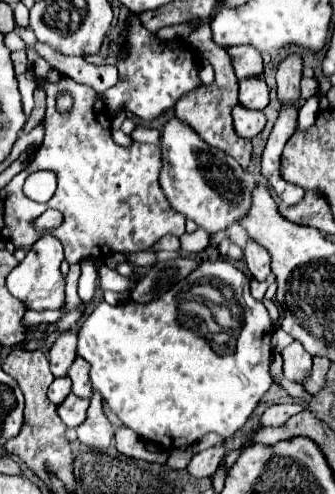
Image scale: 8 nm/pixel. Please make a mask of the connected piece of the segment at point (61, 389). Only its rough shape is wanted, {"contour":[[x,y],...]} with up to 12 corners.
{"contour":[[55,378],[49,400],[61,404],[71,392],[71,378]]}

